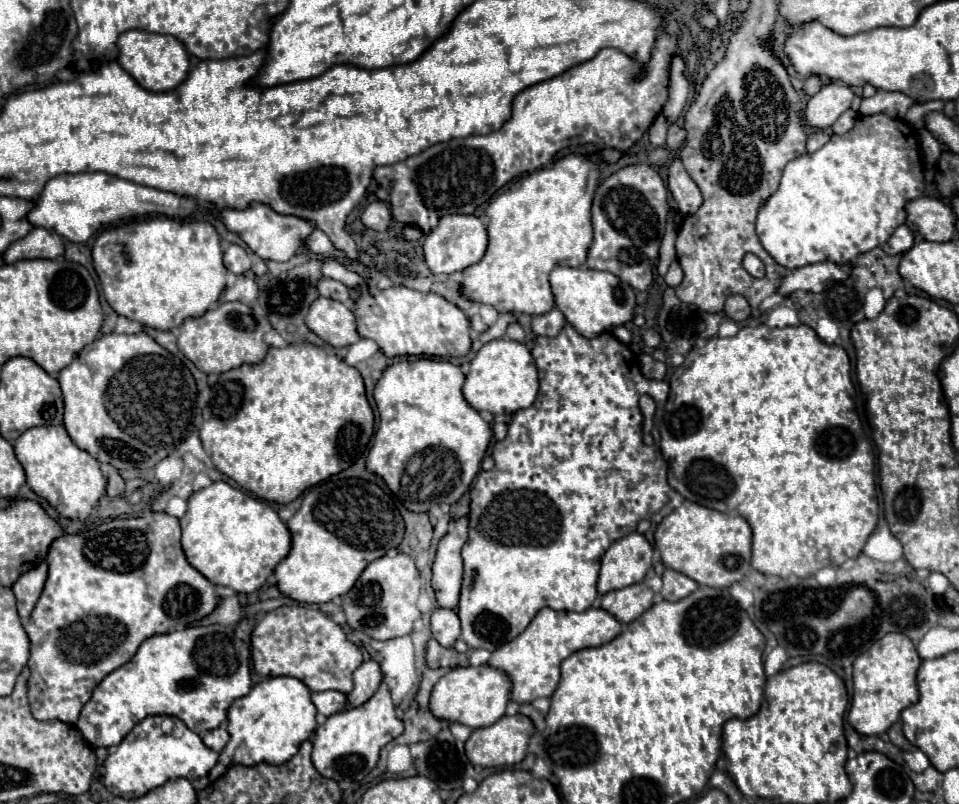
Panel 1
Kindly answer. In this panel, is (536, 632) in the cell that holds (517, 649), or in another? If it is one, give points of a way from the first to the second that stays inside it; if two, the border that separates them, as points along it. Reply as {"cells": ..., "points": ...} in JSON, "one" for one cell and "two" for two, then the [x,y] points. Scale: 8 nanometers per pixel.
{"cells":"one","points":[[521,640]]}

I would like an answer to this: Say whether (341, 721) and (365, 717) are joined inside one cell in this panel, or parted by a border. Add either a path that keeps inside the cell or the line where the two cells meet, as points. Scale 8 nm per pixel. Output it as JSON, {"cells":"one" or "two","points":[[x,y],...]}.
{"cells":"one","points":[[353,717]]}

